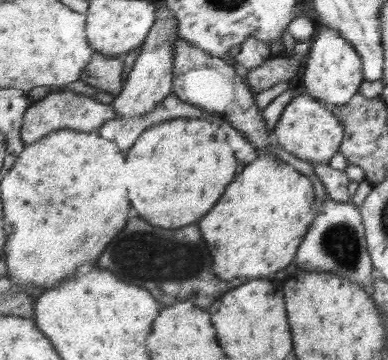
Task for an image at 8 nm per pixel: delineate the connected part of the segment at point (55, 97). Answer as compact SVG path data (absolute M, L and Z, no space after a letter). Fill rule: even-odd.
M52 90L39 101L34 101L26 110L21 137L24 144L29 145L42 140L46 135L60 129L72 129L85 133L100 132L102 126L112 120L116 120L116 110L113 105L98 102L91 96L67 90Z

